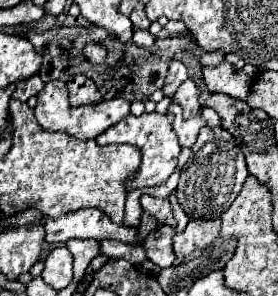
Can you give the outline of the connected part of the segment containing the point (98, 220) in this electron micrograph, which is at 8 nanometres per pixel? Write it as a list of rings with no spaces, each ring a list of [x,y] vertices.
[[[80,209],[74,213],[66,213],[58,219],[44,217],[46,221],[46,241],[50,243],[66,243],[68,239],[116,239],[126,245],[136,245],[138,227],[116,225],[106,217],[106,213],[98,209]]]

